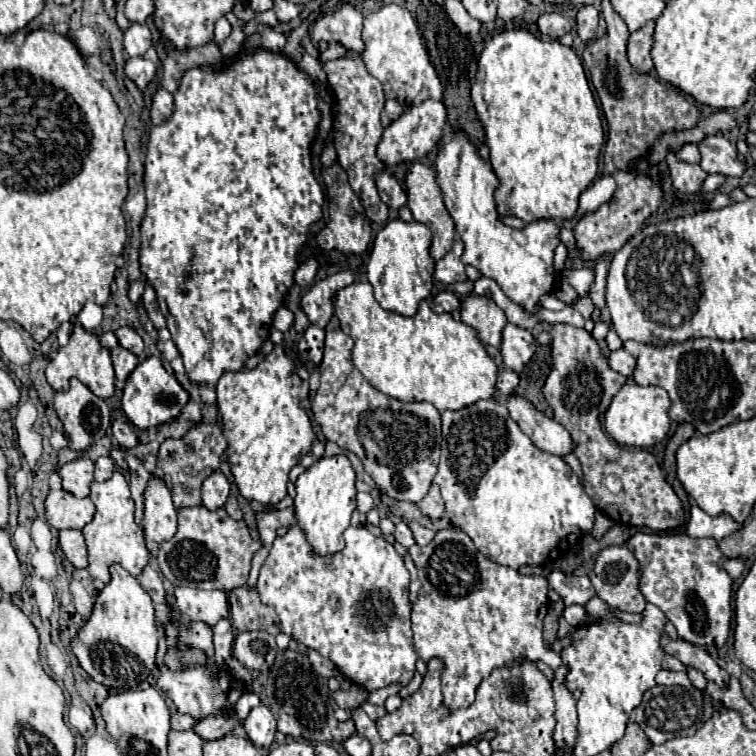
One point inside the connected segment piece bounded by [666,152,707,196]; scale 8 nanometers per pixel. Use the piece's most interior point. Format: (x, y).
(687, 178)

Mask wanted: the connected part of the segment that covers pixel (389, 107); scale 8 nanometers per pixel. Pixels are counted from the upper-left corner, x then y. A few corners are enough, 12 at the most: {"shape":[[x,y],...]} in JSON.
{"shape":[[387,100],[381,124],[389,126],[403,114],[397,100]]}

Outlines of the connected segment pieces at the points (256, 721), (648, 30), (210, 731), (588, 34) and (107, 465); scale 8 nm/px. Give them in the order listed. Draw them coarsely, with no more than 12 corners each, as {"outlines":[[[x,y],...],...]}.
{"outlines":[[[267,706],[249,712],[243,728],[257,748],[271,748],[277,720]],[[655,22],[631,32],[629,62],[639,72],[653,70]],[[207,716],[195,734],[219,740],[241,722],[235,716]],[[595,6],[577,12],[577,32],[585,44],[595,38],[599,12]],[[109,456],[95,462],[95,480],[109,480],[115,464]]]}

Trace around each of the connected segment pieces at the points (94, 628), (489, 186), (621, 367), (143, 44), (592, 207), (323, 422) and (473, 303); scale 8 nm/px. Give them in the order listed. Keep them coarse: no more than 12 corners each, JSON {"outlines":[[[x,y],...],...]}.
{"outlines":[[[119,564],[71,642],[99,684],[135,690],[157,654],[149,594]],[[463,132],[433,166],[465,244],[461,262],[525,312],[559,272],[557,222],[503,224],[499,184]],[[625,348],[609,354],[609,366],[625,378],[637,366]],[[133,22],[125,30],[123,46],[129,56],[143,56],[151,46],[145,24]],[[611,176],[593,182],[583,194],[577,216],[595,212],[617,190]],[[333,316],[311,412],[383,494],[417,504],[439,468],[441,412],[353,366]],[[469,294],[461,320],[483,344],[501,344],[507,318],[491,298]]]}

